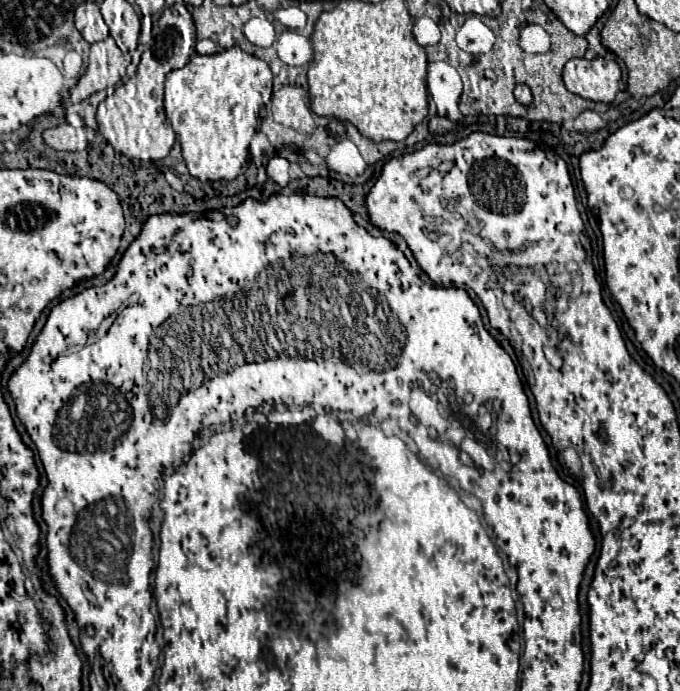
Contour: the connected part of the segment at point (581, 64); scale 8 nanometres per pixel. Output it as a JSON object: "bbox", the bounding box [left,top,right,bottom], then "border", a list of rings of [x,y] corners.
{"bbox":[564,57,622,103],"border":[[[602,57],[596,59],[570,59],[564,65],[564,85],[578,97],[612,103],[620,85],[622,71],[616,61]]]}

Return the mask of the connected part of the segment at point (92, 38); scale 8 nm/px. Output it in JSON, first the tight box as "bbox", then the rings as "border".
{"bbox":[76,1,108,43],"border":[[[92,1],[80,3],[76,9],[76,29],[88,43],[96,43],[108,37],[108,27],[100,15],[100,7]]]}

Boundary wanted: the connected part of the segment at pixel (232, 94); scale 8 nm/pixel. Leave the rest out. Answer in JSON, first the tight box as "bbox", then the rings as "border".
{"bbox":[164,45,273,181],"border":[[[238,45],[212,55],[194,53],[186,67],[170,71],[166,75],[164,88],[165,114],[182,145],[182,157],[188,173],[200,181],[232,181],[244,173],[248,167],[248,147],[252,135],[258,131],[258,113],[271,100],[272,93],[273,74],[270,67],[262,59],[244,53]]]}

